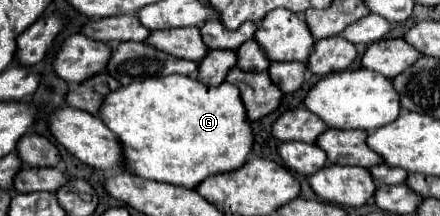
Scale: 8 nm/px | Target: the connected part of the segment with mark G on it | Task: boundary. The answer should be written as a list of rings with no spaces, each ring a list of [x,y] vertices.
[[[183,74],[121,86],[105,98],[99,116],[119,136],[131,174],[189,190],[213,174],[239,170],[255,142],[245,104],[235,84],[205,86]]]

